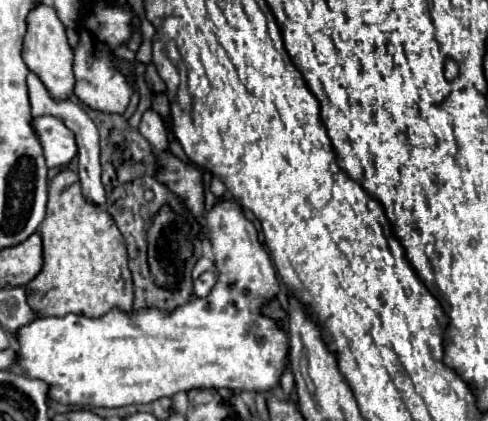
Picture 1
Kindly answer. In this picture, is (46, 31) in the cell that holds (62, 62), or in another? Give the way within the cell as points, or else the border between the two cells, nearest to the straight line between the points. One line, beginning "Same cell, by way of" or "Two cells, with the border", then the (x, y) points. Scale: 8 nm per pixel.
Same cell, by way of (52, 49)

